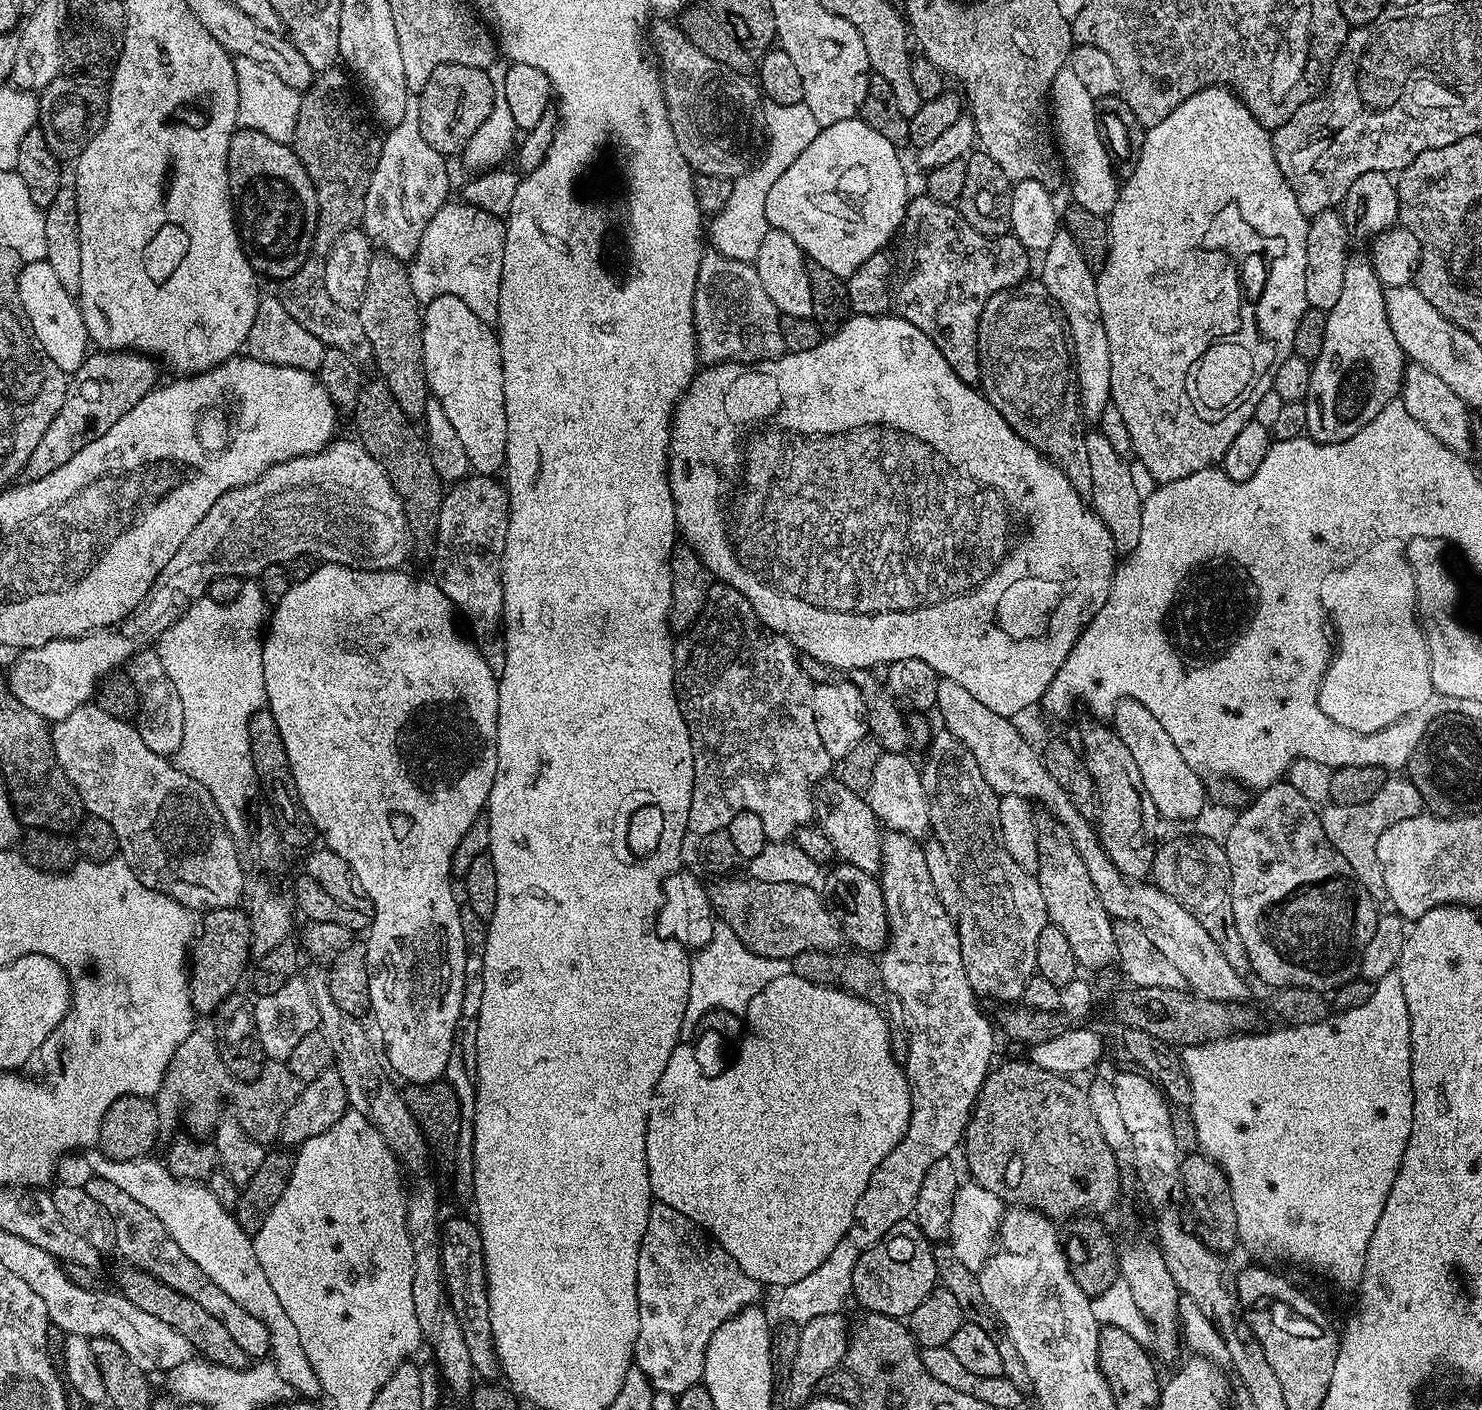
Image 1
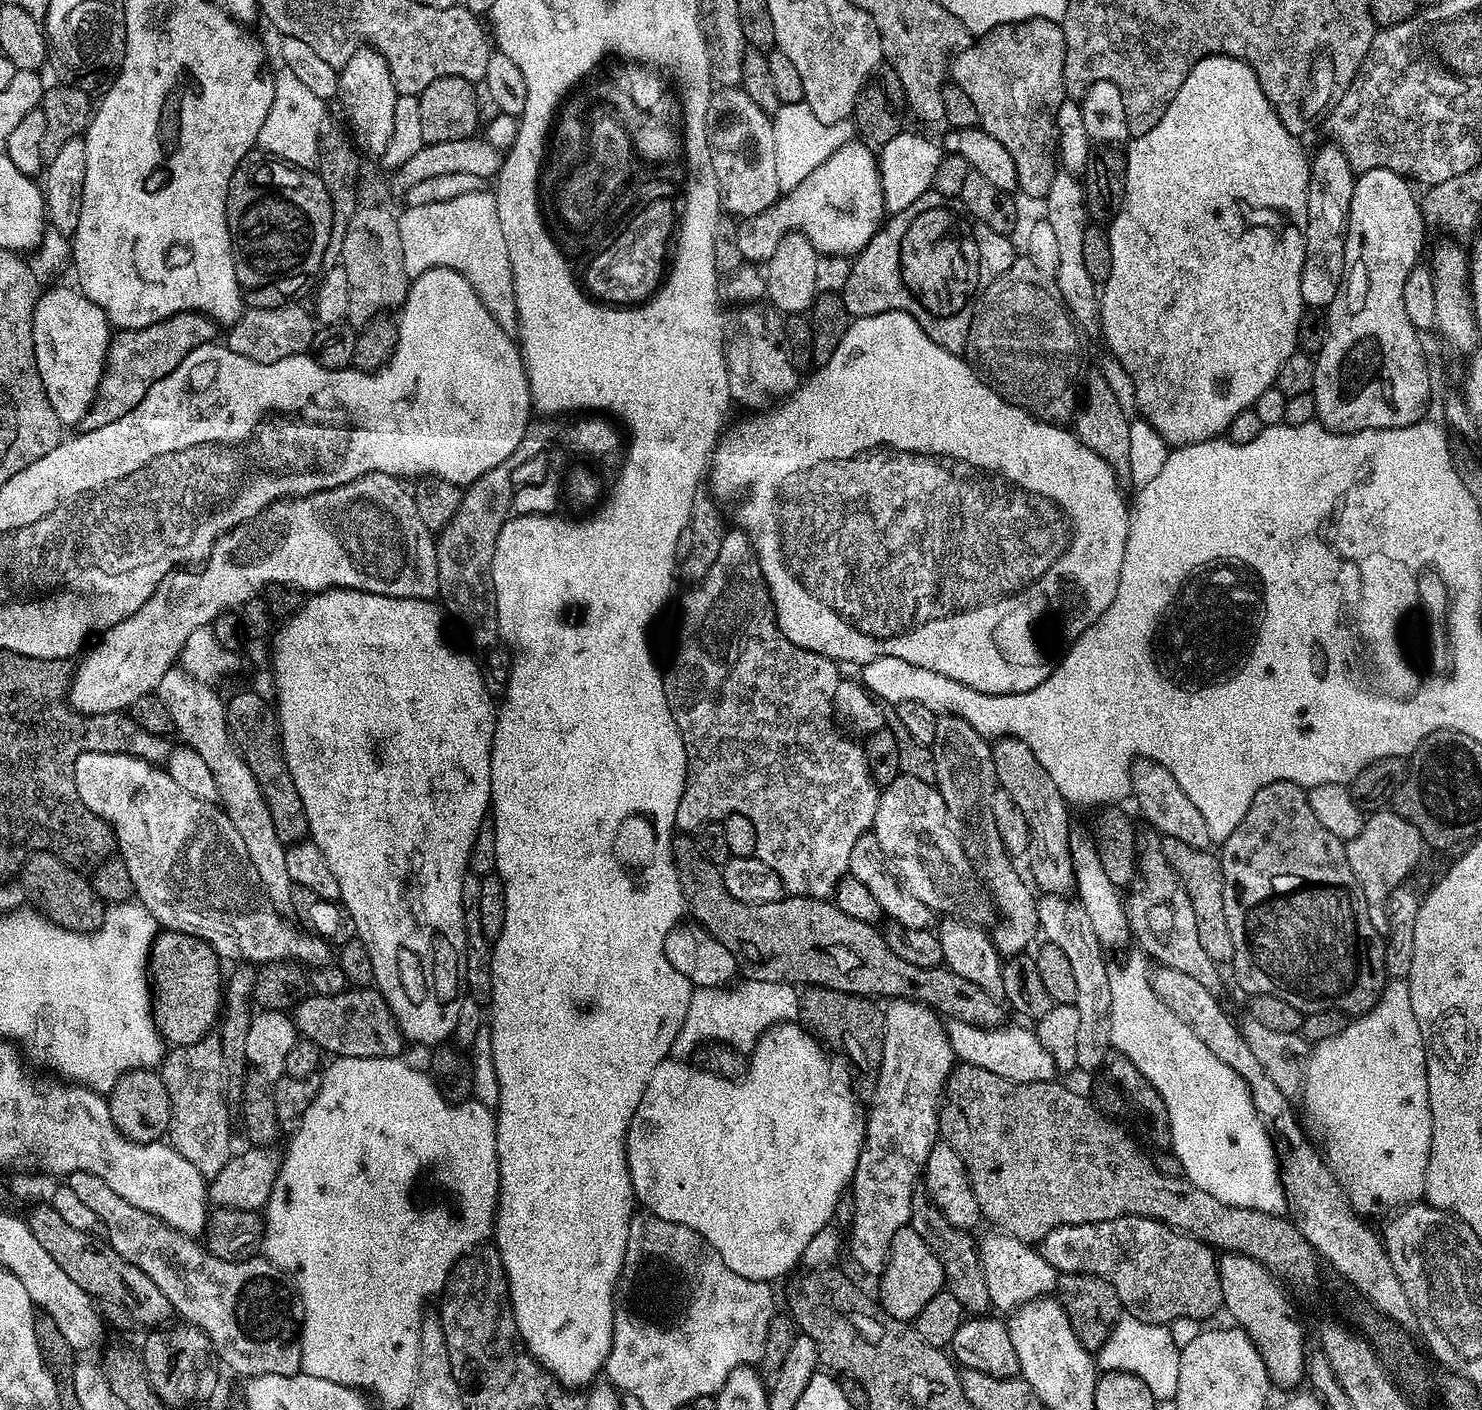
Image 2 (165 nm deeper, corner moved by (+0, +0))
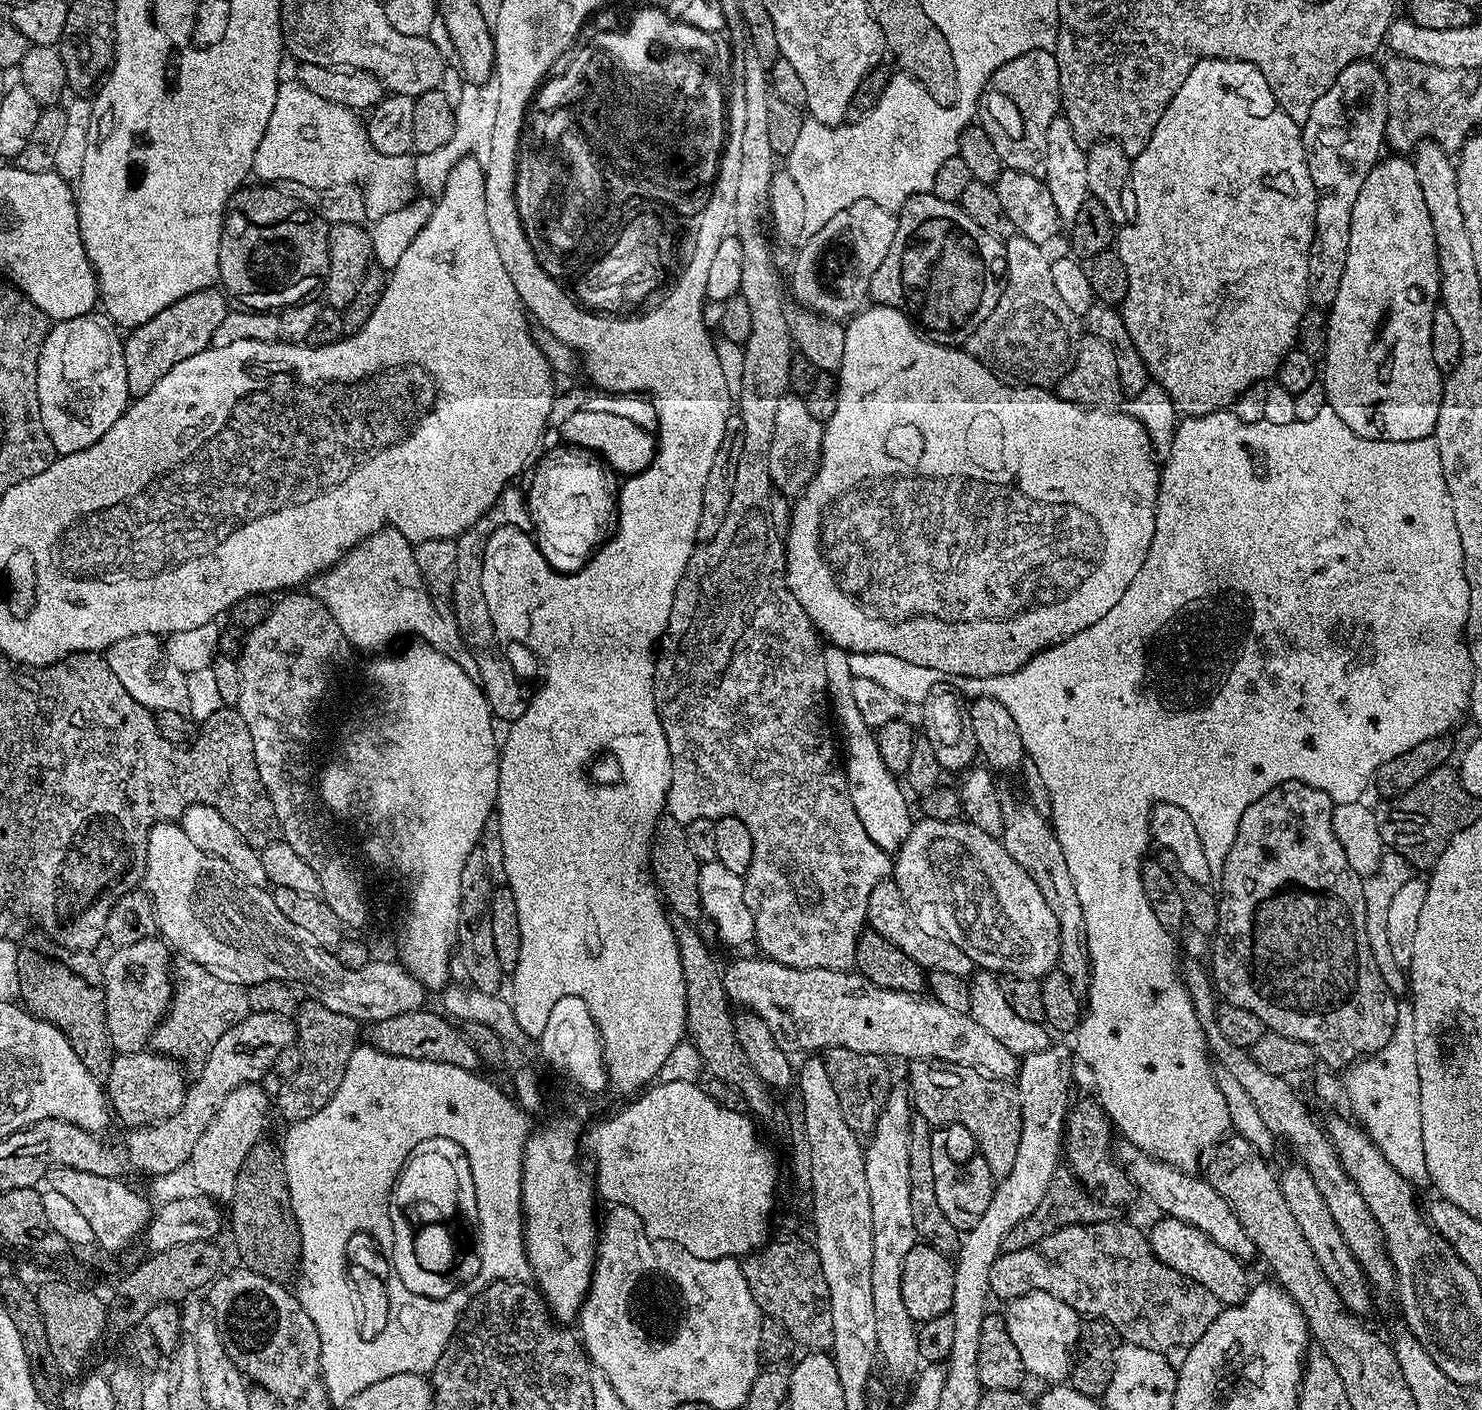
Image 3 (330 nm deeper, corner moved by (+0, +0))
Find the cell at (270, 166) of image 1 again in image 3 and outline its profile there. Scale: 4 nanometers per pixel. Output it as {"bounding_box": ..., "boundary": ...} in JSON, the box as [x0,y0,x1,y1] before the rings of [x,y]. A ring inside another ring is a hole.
{"bounding_box":[218,186,330,310],"boundary":[[[256,186],[260,188],[241,187],[240,191],[232,195],[228,201],[226,215],[224,217],[224,229],[220,235],[220,245],[218,246],[218,270],[220,271],[218,280],[222,285],[223,291],[229,297],[237,296],[237,305],[243,306],[248,310],[283,310],[293,304],[299,304],[313,295],[312,291],[319,289],[324,282],[324,275],[328,272],[330,266],[330,254],[328,253],[328,230],[329,223],[317,214],[310,207],[308,208],[280,208],[280,196],[275,192],[272,186]]]}

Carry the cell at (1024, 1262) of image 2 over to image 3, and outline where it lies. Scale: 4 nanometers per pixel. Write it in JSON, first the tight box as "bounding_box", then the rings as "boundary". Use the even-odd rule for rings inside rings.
{"bounding_box":[1007,1292,1080,1382],"boundary":[[[1027,1292],[1024,1296],[1017,1296],[1007,1308],[1010,1338],[1014,1338],[1018,1354],[1022,1354],[1025,1373],[1040,1380],[1052,1380],[1048,1382],[1067,1381],[1074,1363],[1076,1342],[1080,1338],[1080,1313],[1048,1292]]]}

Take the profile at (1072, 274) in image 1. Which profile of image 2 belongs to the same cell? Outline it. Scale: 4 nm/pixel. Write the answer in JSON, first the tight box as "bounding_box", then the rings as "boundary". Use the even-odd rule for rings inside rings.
{"bounding_box":[1042,170,1100,334],"boundary":[[[1065,170],[1057,171],[1054,182],[1050,182],[1050,190],[1048,195],[1044,197],[1042,201],[1042,207],[1044,207],[1043,215],[1046,217],[1051,229],[1054,230],[1055,237],[1058,238],[1059,245],[1059,263],[1054,279],[1058,290],[1062,294],[1062,298],[1066,302],[1066,306],[1072,312],[1072,318],[1076,321],[1077,325],[1085,333],[1094,332],[1094,334],[1100,332],[1100,297],[1098,295],[1097,281],[1090,278],[1090,273],[1086,271],[1086,265],[1084,259],[1082,259],[1082,238],[1086,234],[1086,230],[1090,226],[1090,217],[1088,209],[1084,203],[1084,193],[1086,191],[1085,185],[1080,184],[1075,175]]]}

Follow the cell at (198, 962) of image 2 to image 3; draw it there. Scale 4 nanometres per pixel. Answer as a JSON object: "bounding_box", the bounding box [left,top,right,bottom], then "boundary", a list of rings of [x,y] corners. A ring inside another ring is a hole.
{"bounding_box":[102,936,173,1053],"boundary":[[[156,936],[134,942],[134,946],[116,948],[113,953],[104,964],[102,1019],[108,1027],[108,1040],[117,1053],[143,1052],[148,1048],[148,1040],[154,1034],[156,1025],[169,1015],[172,1006],[173,953],[169,945]]]}

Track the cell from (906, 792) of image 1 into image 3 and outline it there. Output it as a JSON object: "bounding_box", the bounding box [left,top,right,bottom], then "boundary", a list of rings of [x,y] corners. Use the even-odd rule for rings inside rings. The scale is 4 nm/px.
{"bounding_box":[894,819,1060,978],"boundary":[[[917,819],[913,823],[910,834],[902,842],[899,852],[895,853],[894,882],[913,916],[921,921],[925,928],[935,930],[945,940],[962,949],[972,959],[973,965],[979,966],[981,969],[993,974],[1042,978],[1046,973],[1053,971],[1060,963],[1060,927],[1058,920],[1054,918],[1054,910],[1050,910],[1050,906],[1046,906],[1046,898],[1042,898],[1042,890],[1038,890],[1038,886],[1034,886],[1034,878],[1030,878],[1030,874],[1026,874],[1026,870],[1022,870],[1022,866],[1018,862],[1014,862],[1014,858],[1010,858],[1010,854],[1004,849],[1003,843],[997,837],[986,834],[986,830],[982,830],[978,826],[969,824],[963,819]]]}

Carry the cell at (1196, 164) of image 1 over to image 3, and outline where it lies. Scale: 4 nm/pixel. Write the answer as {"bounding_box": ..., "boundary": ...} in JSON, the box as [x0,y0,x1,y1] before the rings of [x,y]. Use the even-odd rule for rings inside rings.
{"bounding_box":[1114,58,1316,417],"boundary":[[[1219,58],[1197,60],[1178,94],[1174,94],[1166,106],[1158,126],[1154,126],[1150,142],[1146,142],[1142,154],[1132,160],[1130,196],[1131,192],[1136,199],[1136,217],[1121,232],[1119,229],[1114,240],[1114,251],[1122,258],[1128,279],[1126,298],[1118,308],[1120,317],[1149,377],[1169,395],[1181,417],[1205,416],[1227,409],[1250,385],[1275,377],[1282,358],[1293,351],[1296,327],[1308,304],[1308,251],[1316,229],[1316,191],[1306,162],[1301,125],[1286,116],[1276,103],[1266,78],[1262,78],[1262,70],[1250,62]]]}

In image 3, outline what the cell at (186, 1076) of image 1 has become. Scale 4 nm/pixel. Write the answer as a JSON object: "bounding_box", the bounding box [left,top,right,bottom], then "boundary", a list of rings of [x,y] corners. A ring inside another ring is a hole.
{"bounding_box":[274,998,358,1124],"boundary":[[[315,998],[301,999],[299,1008],[294,1013],[297,1025],[303,1026],[298,1032],[298,1044],[302,1048],[304,1064],[299,1073],[290,1081],[281,1083],[280,1093],[275,1093],[274,1104],[280,1107],[288,1122],[297,1124],[306,1118],[314,1118],[330,1098],[342,1086],[342,1077],[346,1075],[346,1066],[350,1063],[350,1054],[358,1046],[356,1040],[357,1021],[348,1019],[346,1014],[330,1010]],[[304,1024],[308,1024],[304,1028]]]}

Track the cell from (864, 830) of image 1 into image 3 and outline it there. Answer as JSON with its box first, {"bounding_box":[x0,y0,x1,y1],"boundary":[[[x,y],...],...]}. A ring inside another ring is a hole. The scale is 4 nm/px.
{"bounding_box":[866,882,973,978],"boundary":[[[882,882],[878,886],[874,886],[868,903],[866,924],[871,931],[882,934],[887,940],[894,942],[894,946],[898,946],[898,950],[902,950],[910,958],[914,958],[914,962],[919,964],[921,969],[954,974],[961,978],[973,975],[972,959],[962,949],[945,940],[943,936],[933,934],[924,927],[921,921],[917,920],[904,903],[895,882]]]}

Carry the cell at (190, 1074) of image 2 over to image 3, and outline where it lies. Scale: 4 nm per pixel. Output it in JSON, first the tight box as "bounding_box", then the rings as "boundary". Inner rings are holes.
{"bounding_box":[148,966,249,1065],"boundary":[[[196,966],[191,969],[185,984],[177,983],[172,994],[170,1014],[156,1025],[154,1034],[148,1040],[148,1048],[162,1056],[171,1056],[181,1065],[203,1065],[210,1050],[238,1022],[249,1014],[248,988],[232,978],[225,978],[215,971],[205,971]]]}

